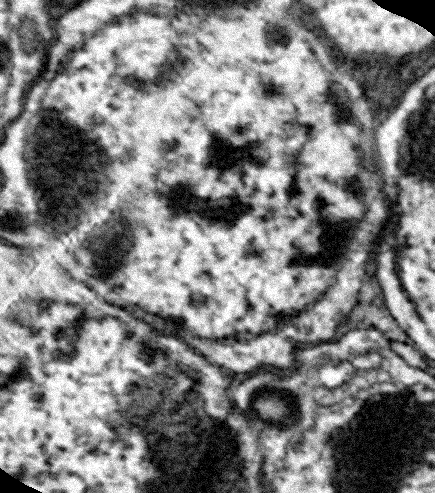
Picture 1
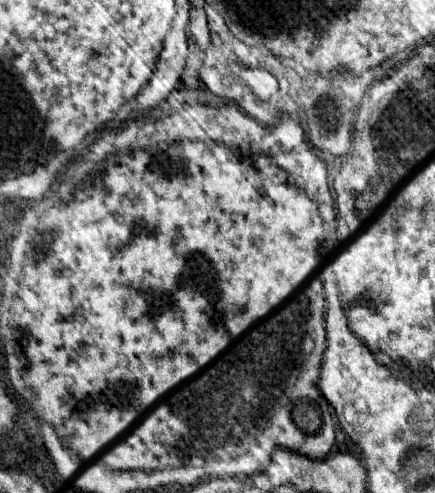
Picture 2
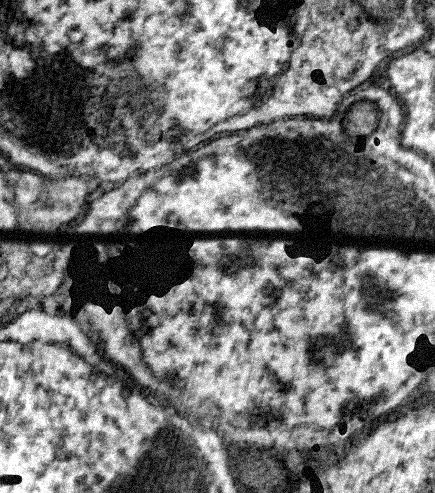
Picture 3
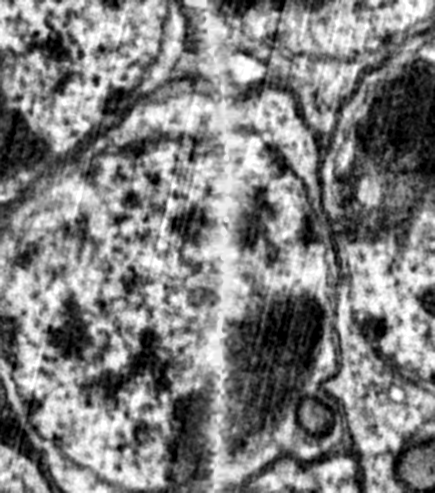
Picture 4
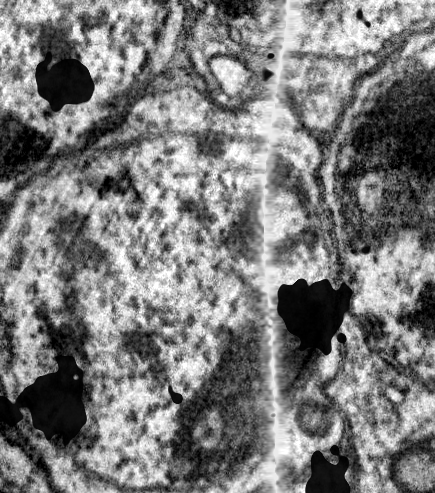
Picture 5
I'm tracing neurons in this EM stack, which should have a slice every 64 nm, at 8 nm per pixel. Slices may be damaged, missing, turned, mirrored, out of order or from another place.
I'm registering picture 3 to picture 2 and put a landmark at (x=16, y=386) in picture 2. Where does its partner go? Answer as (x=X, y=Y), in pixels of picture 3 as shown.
(x=401, y=397)

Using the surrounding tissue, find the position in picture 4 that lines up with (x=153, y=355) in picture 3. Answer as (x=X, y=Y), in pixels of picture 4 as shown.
(x=118, y=158)

